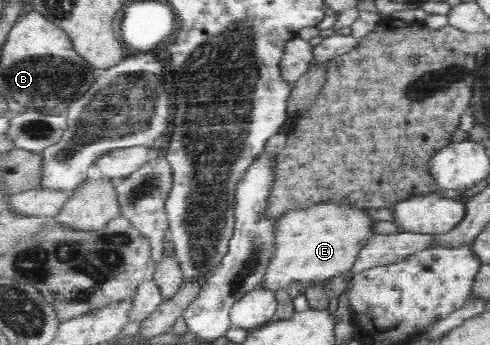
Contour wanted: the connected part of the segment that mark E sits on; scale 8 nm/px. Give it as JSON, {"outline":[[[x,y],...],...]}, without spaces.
{"outline":[[[329,202],[285,213],[275,223],[275,250],[266,267],[262,288],[275,292],[286,289],[294,281],[302,282],[308,288],[348,273],[355,265],[360,250],[376,234],[371,228],[375,221],[368,217],[367,210]]]}

